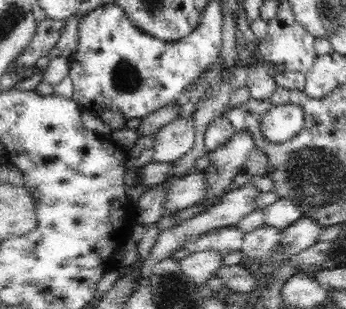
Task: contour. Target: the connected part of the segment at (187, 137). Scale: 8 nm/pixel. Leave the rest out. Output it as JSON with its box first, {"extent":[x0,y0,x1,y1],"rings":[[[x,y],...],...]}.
{"extent":[152,119,194,164],"rings":[[[172,119],[156,135],[152,161],[173,164],[194,144],[194,120]]]}

